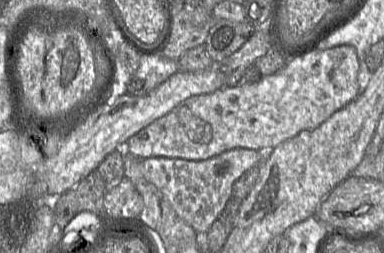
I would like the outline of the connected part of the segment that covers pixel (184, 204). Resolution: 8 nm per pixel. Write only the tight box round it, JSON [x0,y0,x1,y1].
[143,148,263,235]

